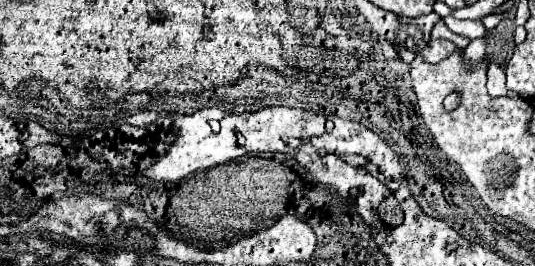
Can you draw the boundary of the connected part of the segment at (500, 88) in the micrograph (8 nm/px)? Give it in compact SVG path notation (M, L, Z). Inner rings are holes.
M494 63L488 67L488 83L486 83L486 89L488 89L488 93L490 93L492 97L508 95L504 71L502 71L498 65L494 65Z

